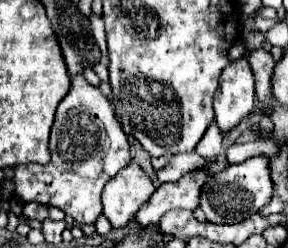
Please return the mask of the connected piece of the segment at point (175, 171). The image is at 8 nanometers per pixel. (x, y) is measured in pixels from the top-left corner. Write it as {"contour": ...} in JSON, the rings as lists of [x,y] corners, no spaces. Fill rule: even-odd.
{"contour":[[[187,152],[187,154],[177,154],[173,158],[169,158],[169,164],[157,172],[157,178],[159,182],[173,182],[193,170],[199,170],[203,166],[207,166],[209,162],[199,156],[197,152]]]}

